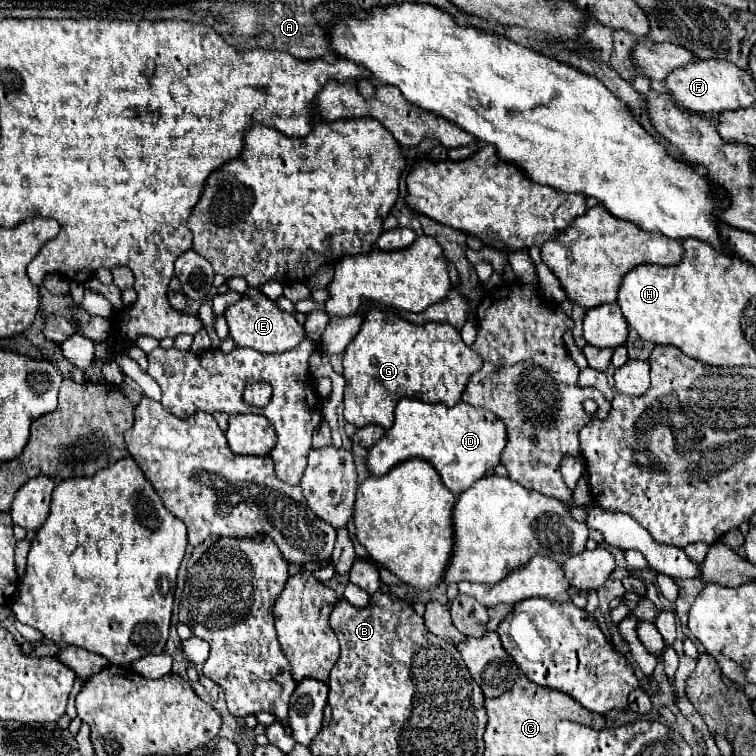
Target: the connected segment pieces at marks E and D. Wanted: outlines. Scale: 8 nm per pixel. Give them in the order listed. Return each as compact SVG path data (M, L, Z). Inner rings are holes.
M247 288L243 298L237 304L231 304L225 310L225 318L227 318L227 324L229 324L231 338L243 340L243 344L239 344L239 346L253 348L253 350L263 352L263 354L293 350L305 338L305 330L295 320L295 316L289 314L289 312L283 312L273 300L269 300L265 294L261 294L255 288Z
M401 398L395 408L393 426L373 448L369 448L365 466L369 474L385 476L389 470L393 470L393 466L409 458L421 458L431 462L431 466L439 472L443 484L455 496L459 496L481 476L493 472L493 468L499 464L503 448L505 424L495 414L483 408L473 408L465 402L449 408L445 404L427 404L417 398Z

